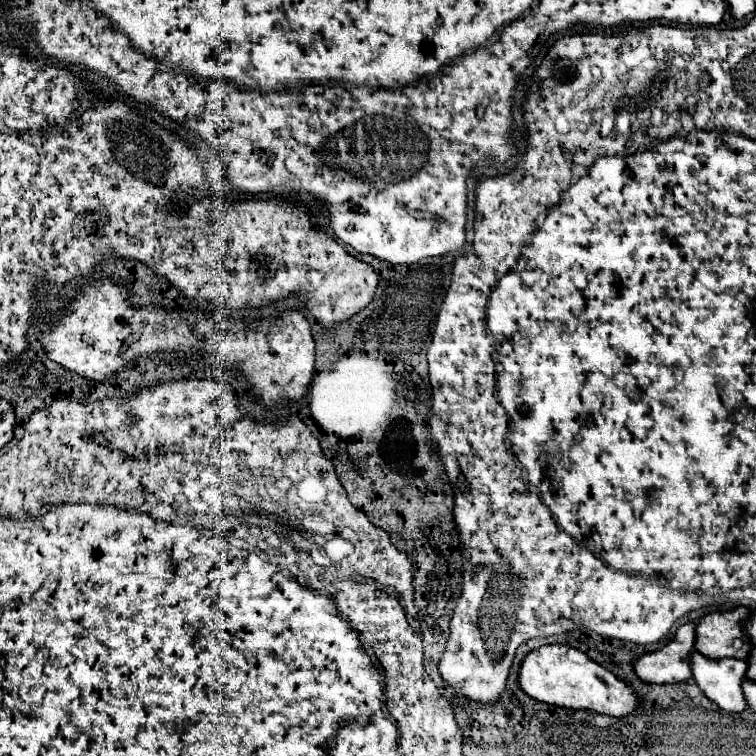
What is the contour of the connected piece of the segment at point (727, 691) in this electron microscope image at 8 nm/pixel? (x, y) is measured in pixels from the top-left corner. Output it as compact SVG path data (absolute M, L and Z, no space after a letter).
M696 650L690 652L690 680L708 700L716 702L722 710L728 712L748 708L740 692L740 682L744 680L746 668L748 664L744 660L710 660Z

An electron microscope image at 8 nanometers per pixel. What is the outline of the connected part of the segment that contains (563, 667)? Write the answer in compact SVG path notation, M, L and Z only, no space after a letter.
M548 644L532 650L522 660L518 678L520 688L538 702L574 710L594 710L598 714L608 714L614 718L626 718L628 714L632 714L632 710L638 708L636 694L622 680L618 680L612 672L572 646Z

